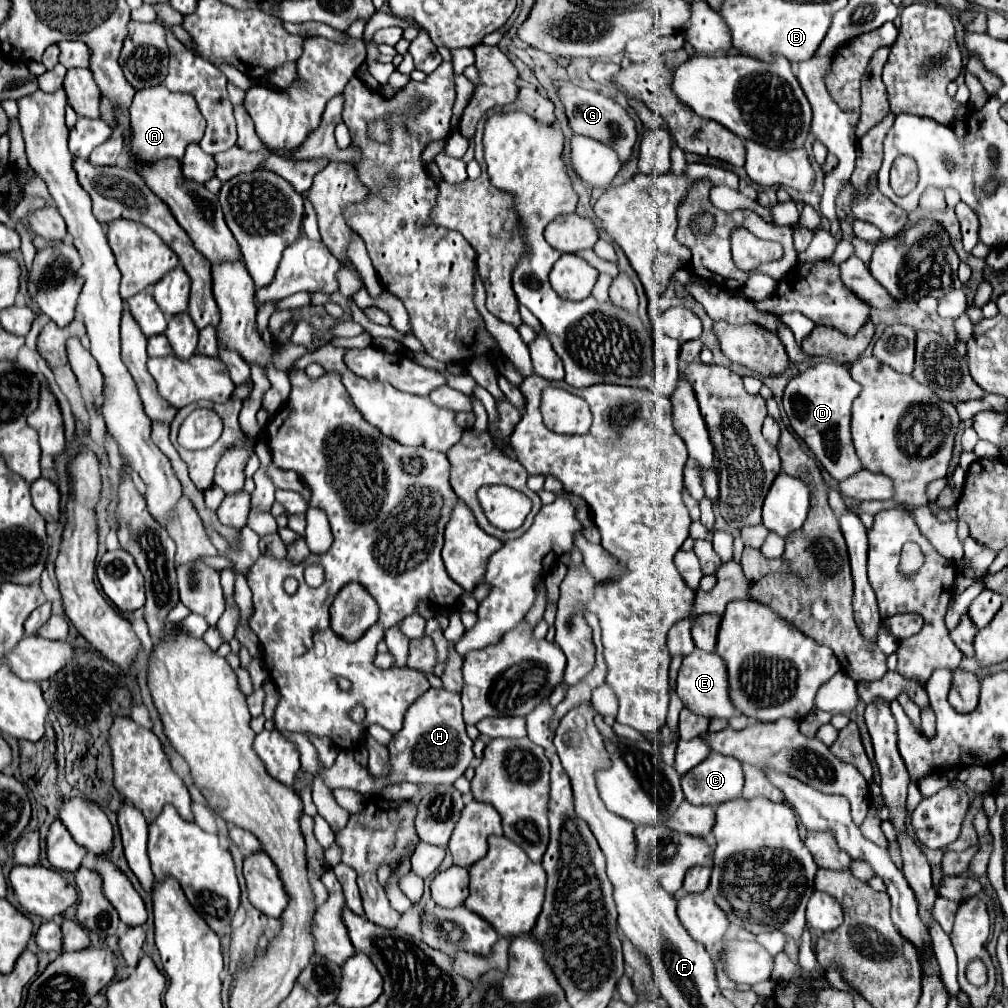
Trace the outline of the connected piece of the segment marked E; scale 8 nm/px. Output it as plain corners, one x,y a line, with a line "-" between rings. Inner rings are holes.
695,648
687,658
683,658
683,664
679,668
677,676
677,694
685,708
699,716
707,718
731,718
735,714
735,708
731,706
729,692
727,692
727,666
723,658
715,652
703,652

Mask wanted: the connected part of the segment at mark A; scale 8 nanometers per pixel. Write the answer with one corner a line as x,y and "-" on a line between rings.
165,86
139,90
129,108
129,154
135,164
153,164
163,158
181,160
189,144
197,144
203,138
205,122
199,114
197,102
181,92
171,92

